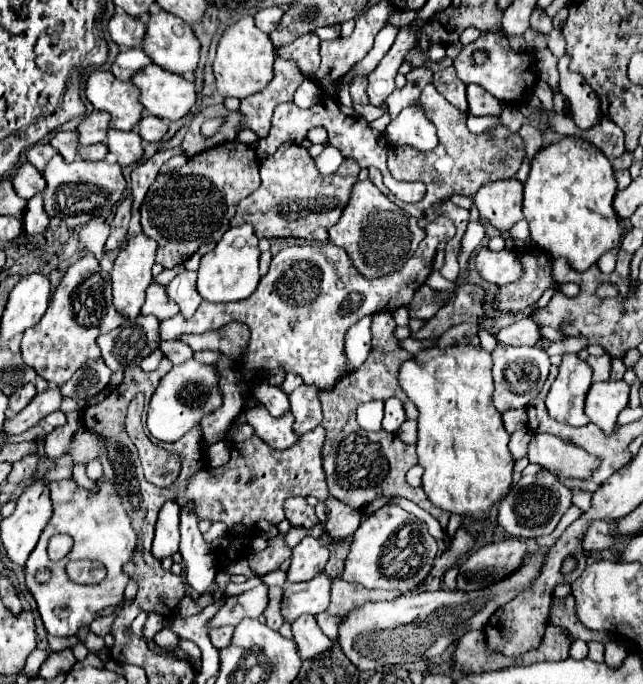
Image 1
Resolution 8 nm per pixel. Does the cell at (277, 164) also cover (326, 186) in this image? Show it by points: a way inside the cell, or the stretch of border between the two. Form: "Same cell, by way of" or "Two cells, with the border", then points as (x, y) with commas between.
Same cell, by way of (299, 184)

